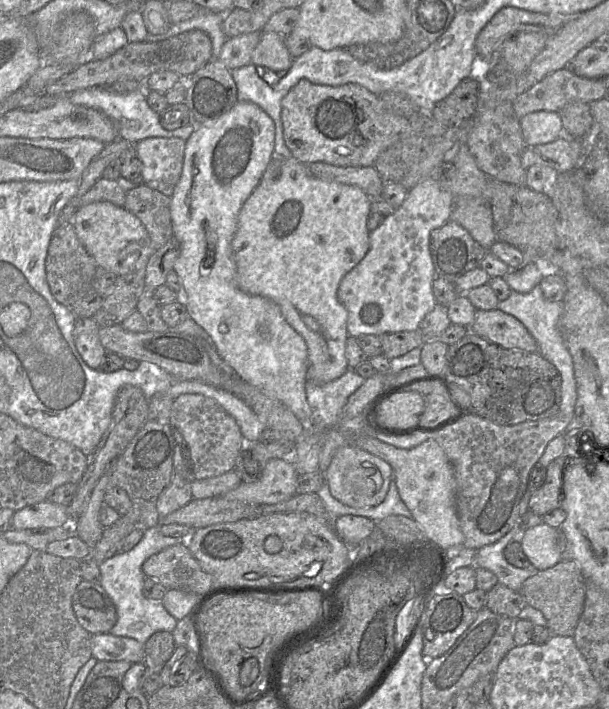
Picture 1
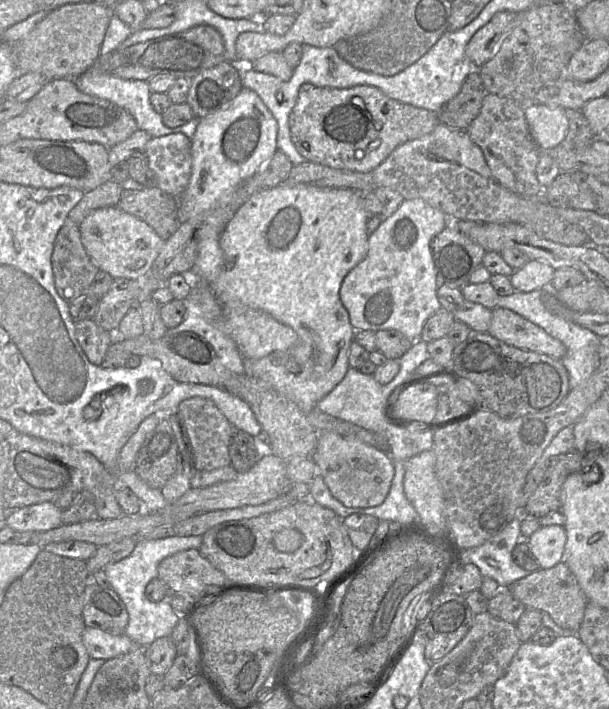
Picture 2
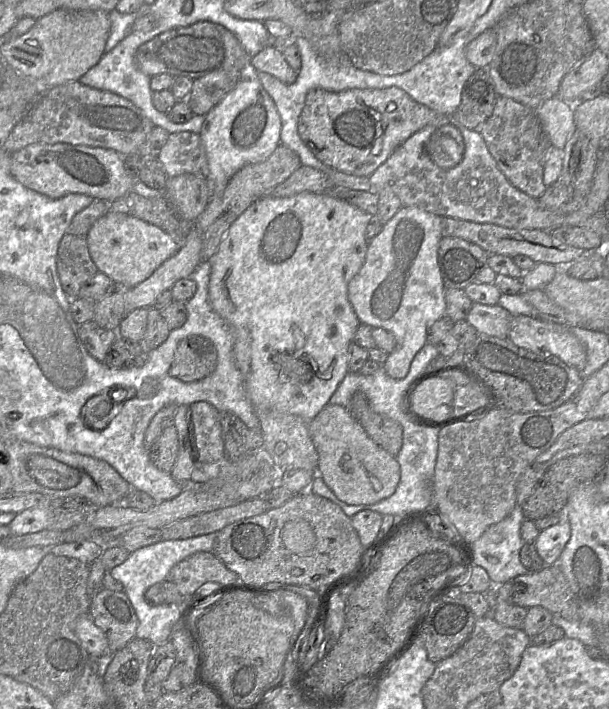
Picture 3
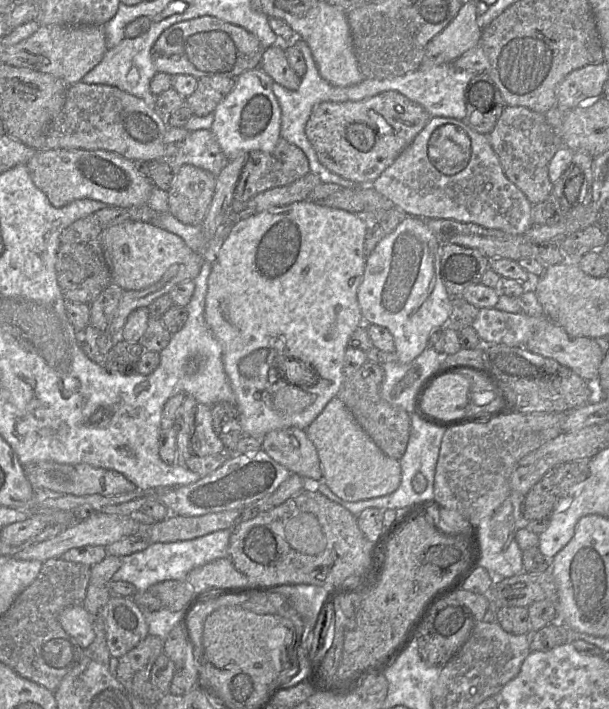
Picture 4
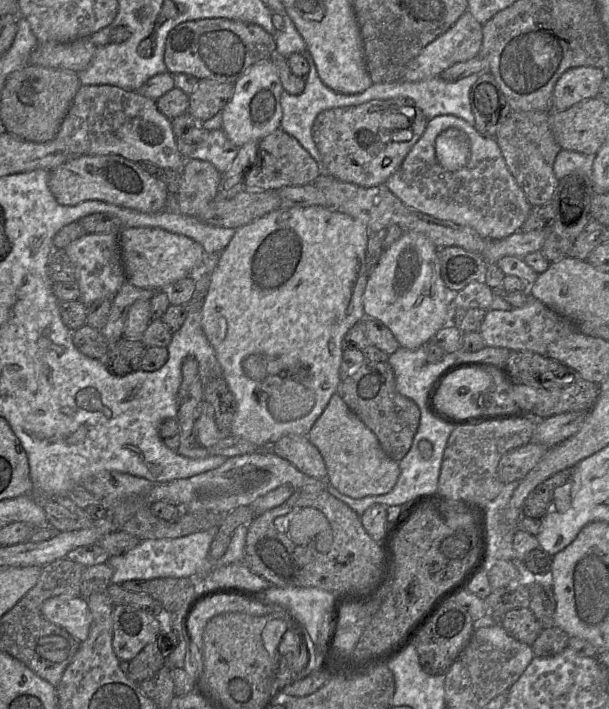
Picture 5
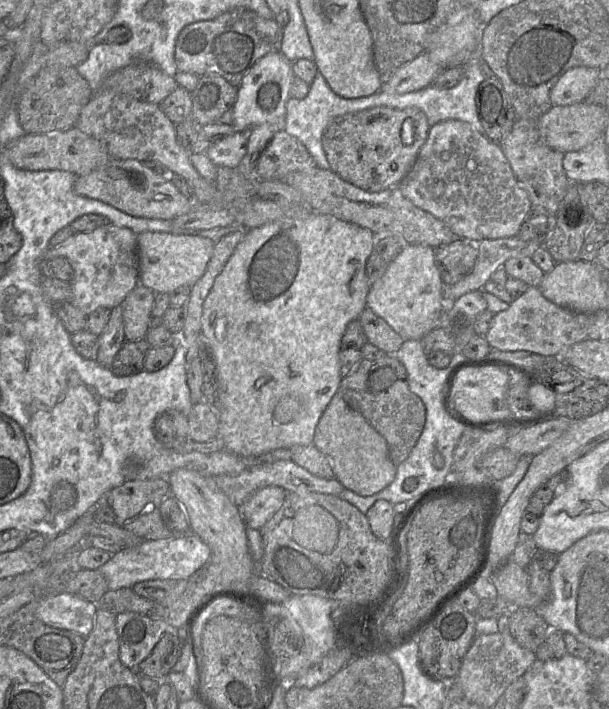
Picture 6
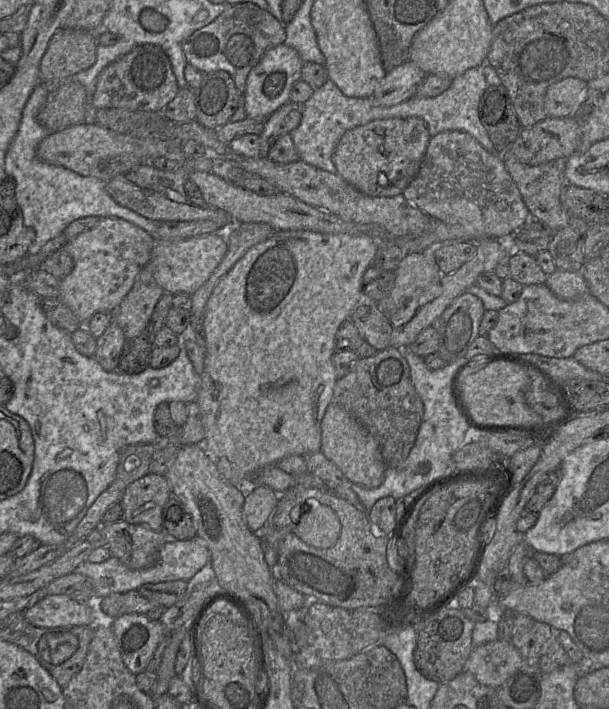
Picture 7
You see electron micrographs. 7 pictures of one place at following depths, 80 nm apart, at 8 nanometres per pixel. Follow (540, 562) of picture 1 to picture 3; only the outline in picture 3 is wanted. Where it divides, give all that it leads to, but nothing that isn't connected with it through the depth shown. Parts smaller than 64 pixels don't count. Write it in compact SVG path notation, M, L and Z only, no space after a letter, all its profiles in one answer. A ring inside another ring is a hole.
M566 507L564 511L553 515L558 515L559 523L540 531L534 542L538 554L546 565L557 564L558 558L571 536Z

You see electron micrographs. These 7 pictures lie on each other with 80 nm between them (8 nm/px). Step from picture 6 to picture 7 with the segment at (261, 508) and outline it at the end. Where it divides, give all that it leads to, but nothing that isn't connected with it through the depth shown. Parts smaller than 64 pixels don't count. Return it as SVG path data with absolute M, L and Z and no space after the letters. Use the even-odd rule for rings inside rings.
M259 485L247 494L244 515L248 528L256 533L270 519L279 503L279 494L267 485Z

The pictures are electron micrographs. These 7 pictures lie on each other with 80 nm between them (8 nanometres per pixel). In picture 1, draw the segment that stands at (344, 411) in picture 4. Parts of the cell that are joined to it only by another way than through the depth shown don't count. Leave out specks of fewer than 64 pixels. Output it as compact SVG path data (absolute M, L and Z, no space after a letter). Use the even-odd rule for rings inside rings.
M355 446L338 449L329 467L324 472L325 483L331 495L352 508L369 508L381 504L389 490L394 471L389 463Z

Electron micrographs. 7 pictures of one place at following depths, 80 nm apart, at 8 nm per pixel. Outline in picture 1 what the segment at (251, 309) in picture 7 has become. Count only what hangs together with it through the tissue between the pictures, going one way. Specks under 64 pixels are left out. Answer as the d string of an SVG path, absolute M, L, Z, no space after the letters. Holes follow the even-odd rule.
M294 158L283 159L278 178L262 178L252 195L244 203L238 219L238 227L232 241L236 263L236 280L238 287L254 296L262 296L275 302L281 309L286 321L304 338L308 347L307 381L324 384L341 377L348 369L346 343L349 337L347 330L348 312L338 299L338 288L342 279L356 267L366 256L370 248L370 232L367 221L371 214L371 198L359 187L336 182L328 182L312 176L308 165Z

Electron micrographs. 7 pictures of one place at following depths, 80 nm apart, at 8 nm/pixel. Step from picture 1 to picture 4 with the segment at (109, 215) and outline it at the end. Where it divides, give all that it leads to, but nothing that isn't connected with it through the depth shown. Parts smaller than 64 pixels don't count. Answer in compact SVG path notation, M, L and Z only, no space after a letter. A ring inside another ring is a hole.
M127 221L104 228L99 242L110 260L112 283L123 290L141 290L151 286L172 265L183 262L193 253L176 234L142 221Z

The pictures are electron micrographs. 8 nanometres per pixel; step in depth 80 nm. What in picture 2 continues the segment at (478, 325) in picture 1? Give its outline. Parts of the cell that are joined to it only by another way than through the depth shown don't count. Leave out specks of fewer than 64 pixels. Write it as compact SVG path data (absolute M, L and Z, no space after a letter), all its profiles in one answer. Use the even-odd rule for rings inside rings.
M496 307L487 331L494 338L519 349L529 350L561 360L565 345L517 313Z

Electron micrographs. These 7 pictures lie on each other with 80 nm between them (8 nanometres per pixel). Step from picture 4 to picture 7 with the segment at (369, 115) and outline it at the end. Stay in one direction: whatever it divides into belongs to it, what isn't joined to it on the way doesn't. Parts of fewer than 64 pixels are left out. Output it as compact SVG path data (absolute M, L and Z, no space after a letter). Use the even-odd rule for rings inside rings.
M420 118L373 120L347 130L337 143L332 161L338 174L362 193L373 197L393 197L403 193L419 172L430 134Z

